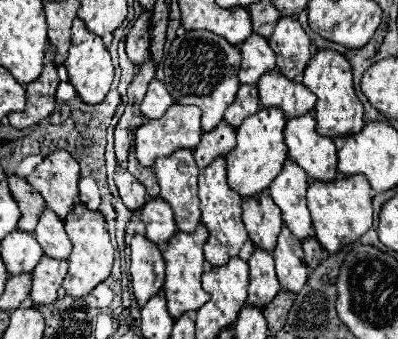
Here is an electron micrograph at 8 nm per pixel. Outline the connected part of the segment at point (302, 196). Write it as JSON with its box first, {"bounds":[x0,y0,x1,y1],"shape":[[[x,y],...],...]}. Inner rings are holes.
{"bounds":[268,159,314,241],"shape":[[[290,159],[284,163],[282,173],[272,181],[268,189],[268,195],[282,211],[284,225],[294,233],[298,241],[306,241],[306,237],[314,235],[310,211],[306,207],[306,189],[308,175]]]}

